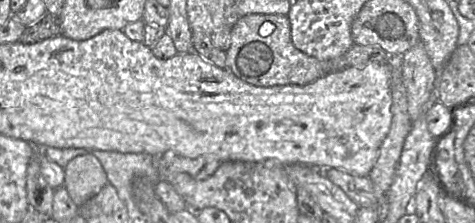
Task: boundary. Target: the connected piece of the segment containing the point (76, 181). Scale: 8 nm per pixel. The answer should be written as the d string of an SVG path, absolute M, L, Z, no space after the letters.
M90 154L76 156L70 160L64 167L64 173L63 187L78 207L108 183L101 163Z

